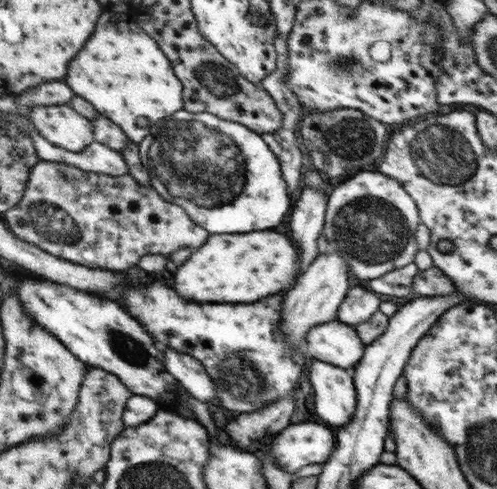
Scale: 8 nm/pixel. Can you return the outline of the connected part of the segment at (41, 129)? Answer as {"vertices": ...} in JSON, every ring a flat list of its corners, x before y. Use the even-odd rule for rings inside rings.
{"vertices":[[33,106,29,117,37,131,54,146,82,152,94,143,90,120,70,106]]}

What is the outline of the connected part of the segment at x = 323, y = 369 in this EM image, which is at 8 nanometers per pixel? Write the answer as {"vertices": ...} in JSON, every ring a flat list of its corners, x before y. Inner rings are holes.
{"vertices":[[313,359,309,379,316,395,314,412,328,425,346,427,358,408,353,372]]}

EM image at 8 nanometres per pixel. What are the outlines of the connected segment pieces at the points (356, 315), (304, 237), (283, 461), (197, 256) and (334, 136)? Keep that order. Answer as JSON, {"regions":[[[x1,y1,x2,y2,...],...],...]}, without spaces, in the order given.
{"regions":[[[352,287,340,307,339,321,351,327,363,324,379,310,384,299,374,291,364,290,364,287]],[[307,186,298,198,296,208,292,208,290,230,292,236,296,236,296,244,300,244,300,252,304,252,304,270,318,256,316,240,326,223,327,200,324,190,312,190]],[[308,420,292,424,276,434,268,444,268,456,287,471,298,472,310,464,324,464,336,447,332,430]],[[248,232,248,234,214,234,212,240,204,243,202,247,195,249,190,258,178,267,174,276,174,288,180,292,180,296,188,296,188,300,196,302,259,302,268,299,273,294,279,294,283,290,289,290,297,280,296,270,300,268,300,258,294,242,284,236,282,232]],[[339,108,321,113,306,113,298,127,304,153,311,156,312,166,326,180,338,176,350,176,362,170,374,170,383,162,384,148,387,148,388,132,382,122,364,116,363,112,353,108]]]}

